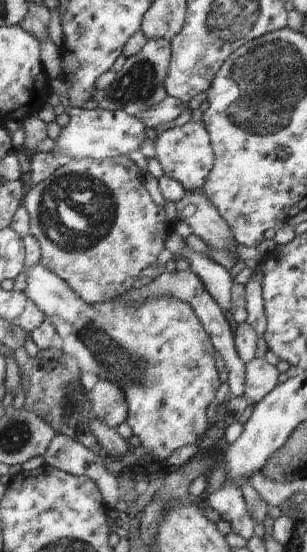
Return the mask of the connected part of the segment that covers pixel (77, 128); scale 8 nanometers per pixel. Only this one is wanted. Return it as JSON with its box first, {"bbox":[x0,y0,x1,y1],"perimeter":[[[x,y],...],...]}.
{"bbox":[53,108,147,163],"perimeter":[[[98,108],[95,110],[68,109],[71,120],[65,128],[61,128],[59,136],[55,139],[53,156],[57,156],[62,163],[72,160],[103,160],[128,155],[132,150],[140,150],[141,144],[147,139],[147,127],[141,124],[135,116],[130,116],[123,110],[111,111]]]}

